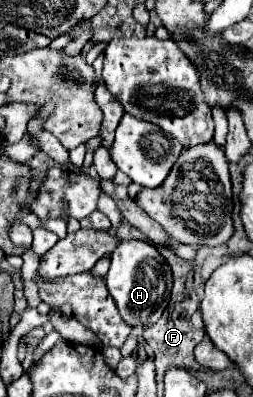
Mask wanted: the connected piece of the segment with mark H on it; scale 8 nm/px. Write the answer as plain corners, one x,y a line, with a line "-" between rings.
135,239
121,241
117,249
111,253
111,269
105,281
111,297
117,303
121,317
131,327
155,325
165,309
165,303
169,303
173,285
171,267
165,261
165,257
147,241
135,241

